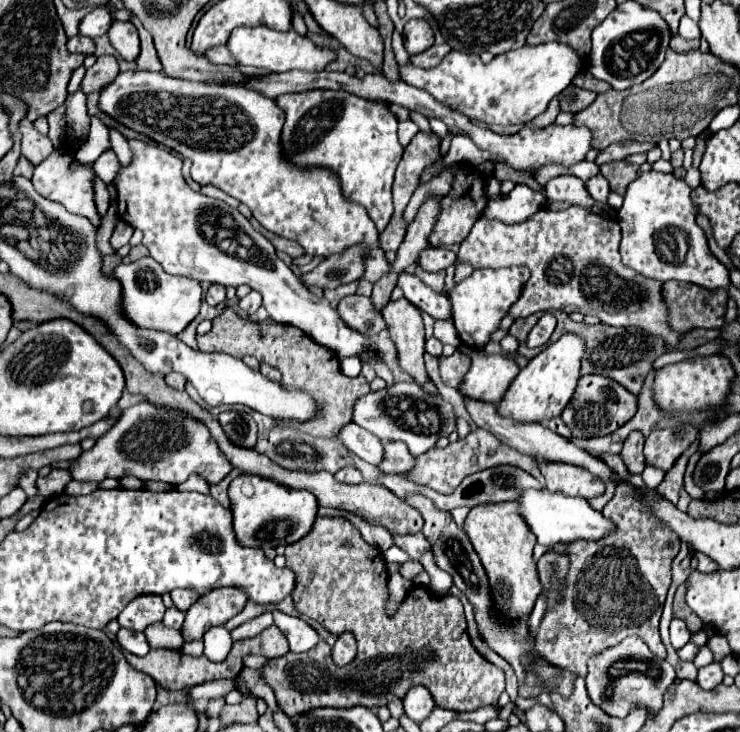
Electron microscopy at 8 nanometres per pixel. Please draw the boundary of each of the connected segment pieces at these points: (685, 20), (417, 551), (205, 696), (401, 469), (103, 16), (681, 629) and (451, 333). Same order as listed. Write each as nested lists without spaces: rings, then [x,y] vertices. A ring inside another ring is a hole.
[[[683,16],[681,24],[679,24],[679,36],[683,36],[683,38],[701,38],[697,22],[693,22],[689,16]]]
[[[391,532],[391,538],[393,538],[393,544],[401,546],[401,550],[405,550],[413,560],[419,560],[419,556],[425,550],[431,550],[429,542],[425,540],[425,536],[421,536],[421,532],[417,532],[417,534],[395,534],[395,532]]]
[[[217,680],[217,682],[205,682],[201,686],[193,686],[189,690],[189,700],[199,702],[199,700],[211,700],[211,698],[223,698],[227,692],[231,692],[233,680]]]
[[[387,442],[385,444],[385,460],[381,464],[381,472],[391,474],[407,474],[415,466],[415,458],[401,442]]]
[[[93,8],[81,22],[81,34],[89,38],[103,36],[109,30],[111,22],[113,22],[113,16],[107,8]]]
[[[673,618],[673,622],[671,622],[671,644],[673,644],[673,648],[675,650],[683,648],[689,642],[689,638],[691,638],[691,634],[689,634],[685,622],[679,618]]]
[[[453,319],[437,320],[434,324],[434,337],[436,337],[443,345],[449,344],[458,348],[460,340],[453,324]]]

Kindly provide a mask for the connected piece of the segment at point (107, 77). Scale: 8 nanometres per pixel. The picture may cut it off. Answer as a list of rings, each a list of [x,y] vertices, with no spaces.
[[[99,56],[97,62],[87,70],[87,74],[83,78],[83,84],[81,84],[81,90],[85,94],[101,90],[117,74],[119,74],[119,62],[117,62],[117,58],[115,56]]]

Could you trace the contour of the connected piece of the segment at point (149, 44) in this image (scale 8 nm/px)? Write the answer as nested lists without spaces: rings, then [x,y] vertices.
[[[133,16],[131,22],[135,24],[137,32],[139,32],[139,38],[141,38],[141,56],[137,58],[137,68],[143,68],[143,70],[163,70],[159,58],[157,58],[157,52],[155,52],[155,46],[153,46],[153,40],[149,36],[149,32],[143,28],[143,24]]]

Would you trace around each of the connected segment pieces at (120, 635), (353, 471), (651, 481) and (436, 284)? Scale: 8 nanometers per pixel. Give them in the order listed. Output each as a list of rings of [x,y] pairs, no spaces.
[[[121,628],[117,632],[117,640],[127,652],[131,652],[135,656],[145,656],[151,650],[143,632],[129,632],[127,628]]]
[[[341,468],[337,474],[335,474],[337,480],[345,482],[345,484],[361,484],[363,482],[363,474],[357,470],[357,468]]]
[[[647,466],[645,470],[643,470],[643,480],[645,480],[645,484],[651,488],[651,490],[655,490],[661,482],[663,482],[663,478],[665,478],[665,472],[661,470],[661,468],[655,468],[655,466]]]
[[[417,268],[415,272],[427,286],[431,286],[435,292],[443,292],[443,286],[445,286],[445,272],[423,272],[421,268]]]

